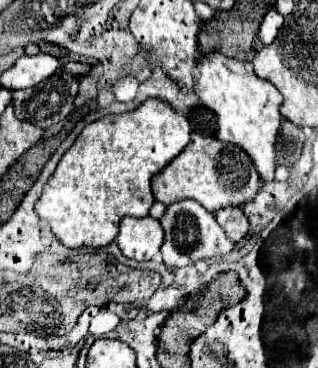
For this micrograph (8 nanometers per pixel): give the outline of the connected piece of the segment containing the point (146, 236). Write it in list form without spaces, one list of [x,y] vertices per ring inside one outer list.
[[[126,216],[120,220],[120,234],[116,238],[116,244],[120,246],[124,256],[144,262],[154,258],[154,254],[158,254],[162,238],[164,238],[164,232],[156,218]]]

